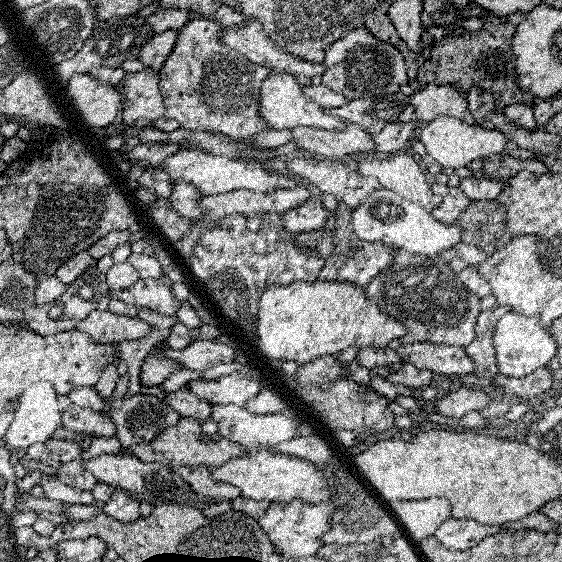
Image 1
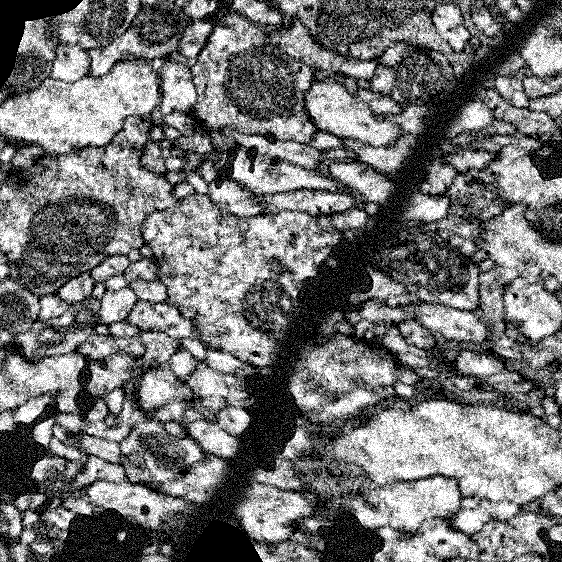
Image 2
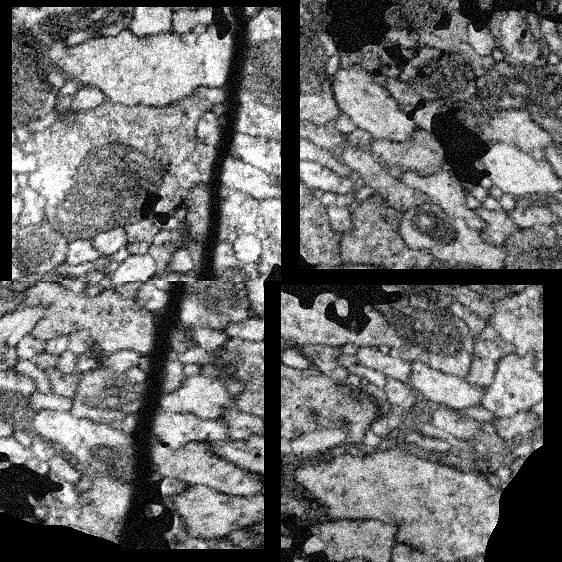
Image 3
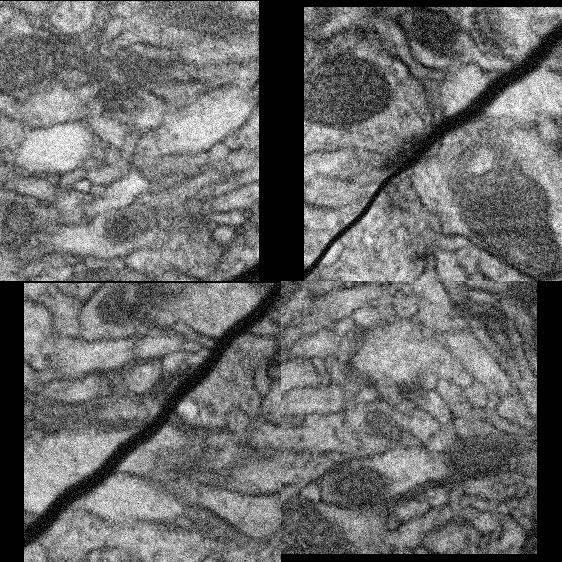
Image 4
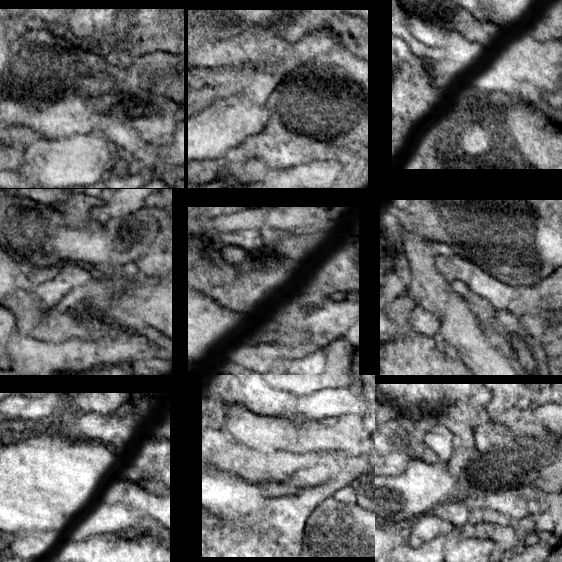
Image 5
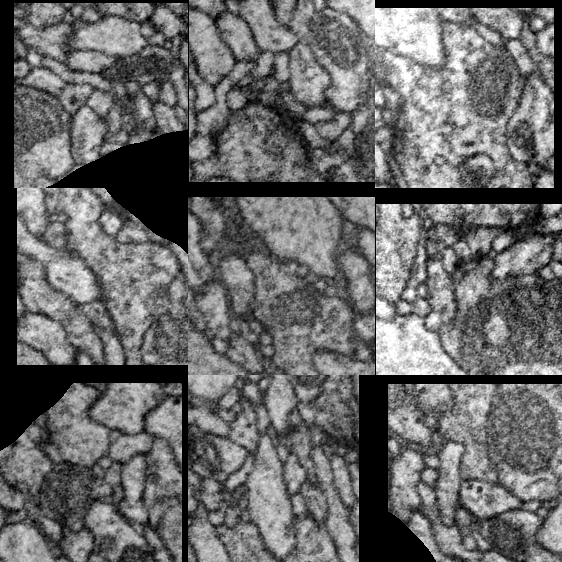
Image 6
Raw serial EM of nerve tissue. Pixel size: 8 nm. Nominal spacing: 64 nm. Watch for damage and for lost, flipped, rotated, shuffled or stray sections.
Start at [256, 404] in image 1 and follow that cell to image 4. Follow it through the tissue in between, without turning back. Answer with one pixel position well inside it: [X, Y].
[280, 407]

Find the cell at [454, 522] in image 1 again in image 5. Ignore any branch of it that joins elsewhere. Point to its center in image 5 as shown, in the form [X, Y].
[33, 544]

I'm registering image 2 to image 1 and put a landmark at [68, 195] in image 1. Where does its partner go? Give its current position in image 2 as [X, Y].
[61, 217]

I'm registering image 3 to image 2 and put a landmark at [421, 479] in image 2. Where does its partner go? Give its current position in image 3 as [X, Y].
[357, 519]

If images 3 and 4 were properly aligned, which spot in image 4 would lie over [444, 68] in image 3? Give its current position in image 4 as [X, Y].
[147, 60]

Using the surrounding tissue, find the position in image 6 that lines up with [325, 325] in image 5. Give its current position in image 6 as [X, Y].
[549, 144]

